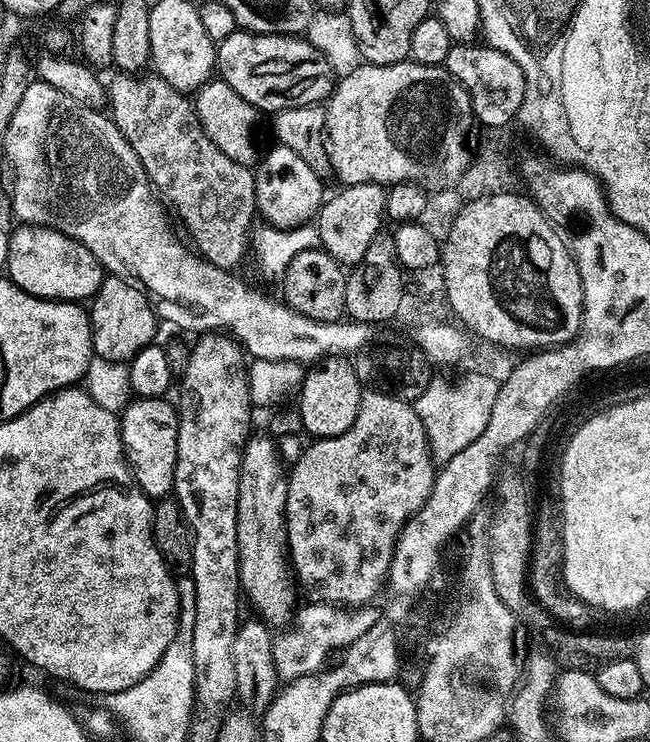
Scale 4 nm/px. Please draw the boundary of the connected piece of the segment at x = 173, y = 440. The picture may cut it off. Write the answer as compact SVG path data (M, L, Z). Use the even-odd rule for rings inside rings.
M136 398L123 413L119 413L120 437L124 443L126 463L132 469L136 484L149 498L164 498L173 491L174 470L178 458L177 409L164 398Z

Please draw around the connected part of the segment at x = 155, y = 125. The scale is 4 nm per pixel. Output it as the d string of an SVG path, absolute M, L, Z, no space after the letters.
M116 74L106 88L106 96L110 101L110 108L112 104L112 112L110 111L110 118L118 126L120 133L126 138L126 142L130 142L130 146L134 150L134 154L138 154L138 158L142 162L142 166L146 170L148 179L152 181L153 185L168 198L167 203L173 204L176 207L178 215L184 219L184 224L188 227L188 232L192 235L191 243L194 245L195 251L199 252L205 260L209 260L214 266L219 268L226 268L229 270L235 269L235 264L239 262L244 256L244 251L249 251L250 248L250 233L253 231L254 223L252 224L252 216L257 215L256 211L256 178L252 168L242 166L238 162L233 162L231 158L226 158L226 154L222 154L222 150L218 150L218 146L214 146L214 142L210 142L210 138L206 134L206 130L202 130L202 122L196 113L195 103L185 93L174 90L174 86L170 86L162 79L161 76L155 74Z

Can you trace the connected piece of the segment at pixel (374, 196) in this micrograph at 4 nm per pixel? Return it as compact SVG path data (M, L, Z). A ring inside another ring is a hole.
M349 184L327 197L320 205L314 227L320 234L319 247L328 252L341 266L354 266L366 254L374 234L382 231L385 223L385 189L379 184Z

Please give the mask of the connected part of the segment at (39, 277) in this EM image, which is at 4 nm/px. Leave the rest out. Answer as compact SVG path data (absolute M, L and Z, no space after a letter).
M21 223L9 239L7 279L31 296L40 296L44 300L84 302L96 295L105 275L106 270L98 258L86 250L86 246L53 228Z

